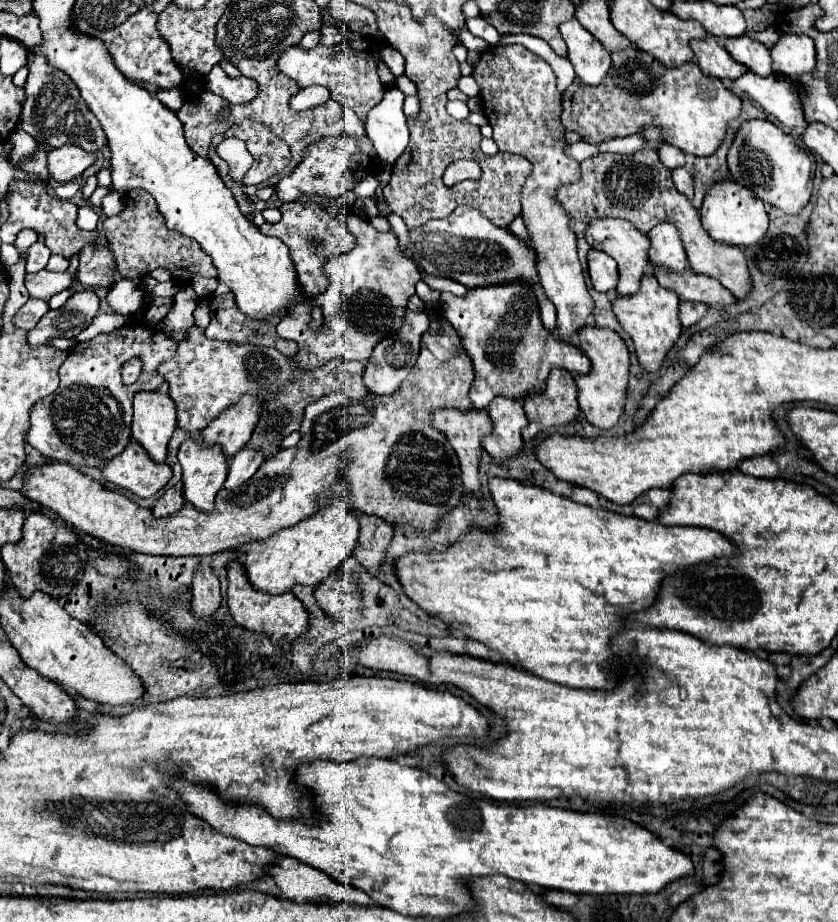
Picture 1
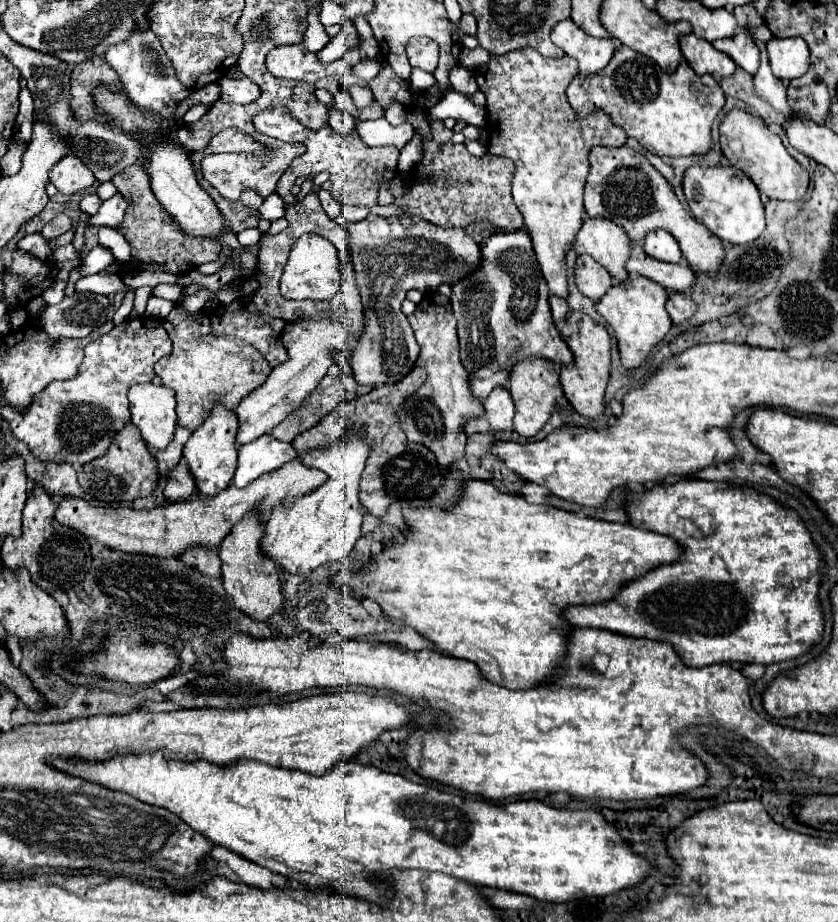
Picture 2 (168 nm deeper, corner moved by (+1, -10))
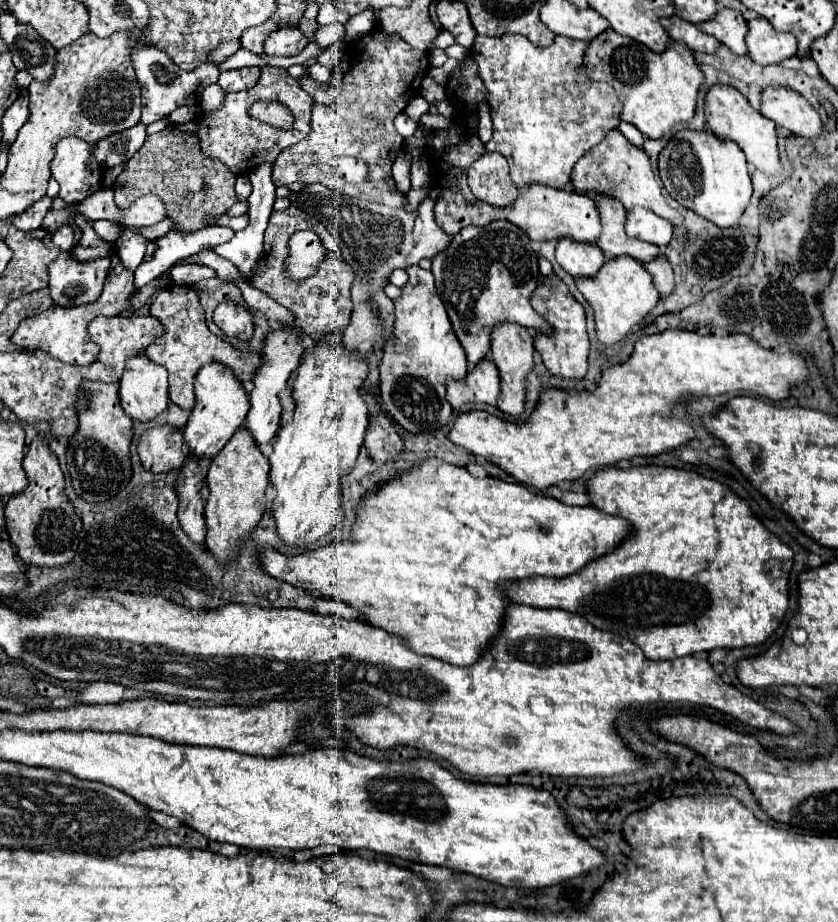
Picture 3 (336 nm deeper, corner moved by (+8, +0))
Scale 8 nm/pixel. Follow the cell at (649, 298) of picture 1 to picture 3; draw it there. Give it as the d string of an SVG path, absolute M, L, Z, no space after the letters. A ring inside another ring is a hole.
M617 256L605 262L595 276L575 278L579 292L585 296L595 316L595 332L599 342L615 344L619 342L635 324L639 324L659 302L659 292L653 286L651 274L643 270L643 264L629 256Z

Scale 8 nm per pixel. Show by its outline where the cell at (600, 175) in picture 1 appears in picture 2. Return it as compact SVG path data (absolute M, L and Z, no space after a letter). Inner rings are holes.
M596 146L590 150L590 174L584 188L584 210L586 216L602 216L612 220L614 224L624 228L628 236L638 244L642 244L646 232L652 232L654 228L670 232L678 240L682 256L686 258L690 268L704 272L710 278L718 276L726 258L722 240L710 234L704 224L696 222L696 218L684 210L666 178L646 160L646 156L626 146Z

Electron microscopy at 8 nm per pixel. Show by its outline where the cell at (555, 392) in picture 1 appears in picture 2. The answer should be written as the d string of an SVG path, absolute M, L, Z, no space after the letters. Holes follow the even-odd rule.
M534 358L534 360L518 362L518 366L514 366L514 372L510 376L510 394L516 404L514 430L522 438L532 438L544 428L552 412L558 408L558 400L564 396L564 390L562 390L556 366L550 364L548 360Z

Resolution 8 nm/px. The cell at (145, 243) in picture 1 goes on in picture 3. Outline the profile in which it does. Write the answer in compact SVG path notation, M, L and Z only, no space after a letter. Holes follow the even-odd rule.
M193 122L187 124L169 124L165 130L151 134L143 148L127 162L127 170L123 170L115 180L115 204L119 208L129 208L137 196L155 194L167 206L167 218L173 220L174 228L182 232L195 232L207 226L209 216L225 214L235 202L235 174L223 166L217 158L203 156L197 126ZM203 184L209 188L205 190Z

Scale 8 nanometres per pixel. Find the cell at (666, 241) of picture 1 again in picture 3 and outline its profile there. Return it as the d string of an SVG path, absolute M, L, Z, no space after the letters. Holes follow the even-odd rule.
M633 208L633 210L627 210L625 232L627 236L633 236L663 248L671 240L673 224L661 216L655 216L655 212L647 208Z

